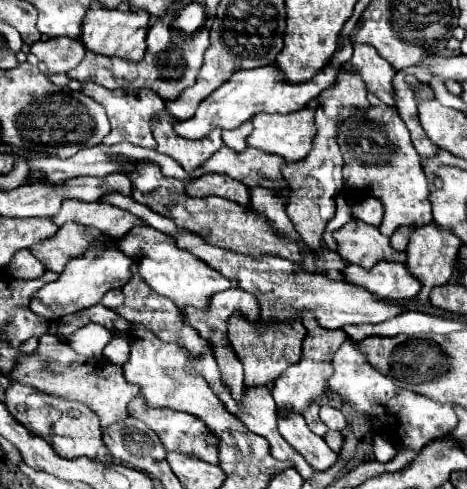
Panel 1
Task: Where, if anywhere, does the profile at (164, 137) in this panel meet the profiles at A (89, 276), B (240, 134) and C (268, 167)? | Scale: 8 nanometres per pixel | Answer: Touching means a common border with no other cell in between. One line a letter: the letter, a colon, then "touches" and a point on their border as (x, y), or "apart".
A: apart
B: touches (222, 137)
C: touches (209, 159)

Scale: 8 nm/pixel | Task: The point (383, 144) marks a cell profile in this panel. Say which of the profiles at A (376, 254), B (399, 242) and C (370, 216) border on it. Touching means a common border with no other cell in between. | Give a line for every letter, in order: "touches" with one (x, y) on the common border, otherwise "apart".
A: touches (382, 233)
B: touches (402, 226)
C: touches (382, 208)

